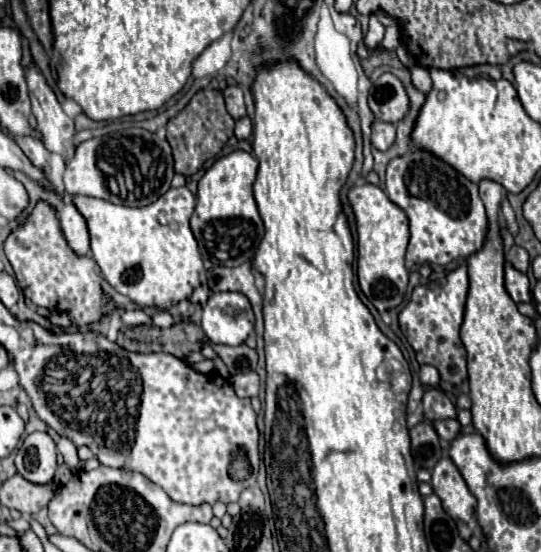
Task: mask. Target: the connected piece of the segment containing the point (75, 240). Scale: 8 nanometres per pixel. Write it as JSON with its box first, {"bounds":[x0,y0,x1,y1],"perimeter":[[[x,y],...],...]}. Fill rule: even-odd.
{"bounds":[59,202,89,256],"perimeter":[[[67,202],[67,204],[59,210],[59,224],[61,224],[61,232],[63,232],[69,248],[71,248],[77,256],[87,256],[87,252],[89,252],[87,224],[85,224],[83,216],[75,210],[75,206],[73,206],[71,202]]]}

